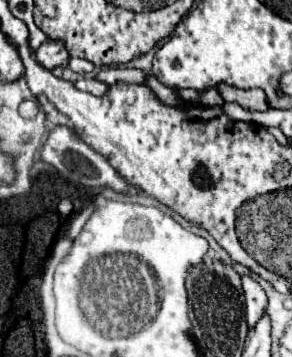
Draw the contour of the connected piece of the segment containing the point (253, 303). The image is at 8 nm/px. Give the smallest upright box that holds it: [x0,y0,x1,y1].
[242,276,268,332]

